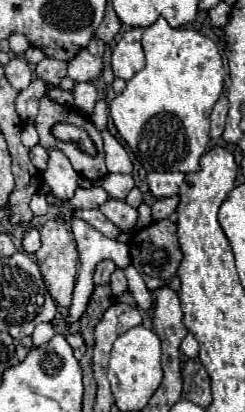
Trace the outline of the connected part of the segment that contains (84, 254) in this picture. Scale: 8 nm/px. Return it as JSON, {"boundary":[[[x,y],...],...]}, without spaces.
{"boundary":[[[77,217],[71,219],[71,229],[73,229],[73,237],[75,237],[79,259],[81,259],[77,285],[73,291],[73,303],[69,307],[69,317],[67,317],[69,323],[75,323],[83,315],[87,301],[91,297],[93,273],[95,273],[97,263],[103,259],[111,259],[115,263],[121,263],[121,267],[125,269],[129,265],[129,247],[127,243],[105,237],[87,221],[77,219]]]}

